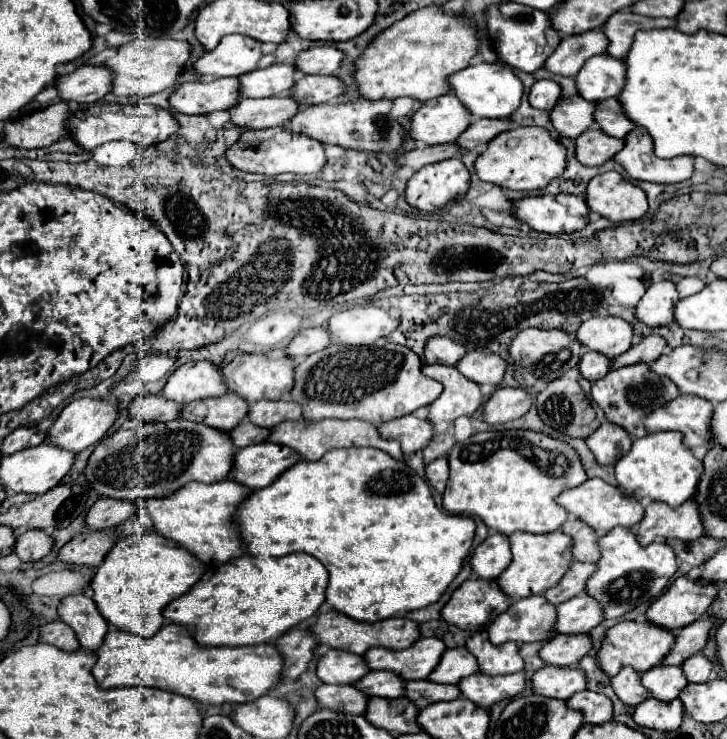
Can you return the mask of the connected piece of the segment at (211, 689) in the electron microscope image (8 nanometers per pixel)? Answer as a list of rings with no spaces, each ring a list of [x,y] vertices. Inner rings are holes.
[[[175,623],[163,625],[151,639],[137,637],[131,633],[123,633],[117,629],[111,629],[101,647],[95,651],[97,661],[93,665],[93,677],[99,683],[101,689],[115,689],[115,687],[157,687],[165,689],[183,697],[189,697],[193,701],[205,703],[205,705],[221,705],[221,703],[249,703],[257,697],[265,695],[271,687],[275,687],[281,679],[283,659],[277,653],[277,649],[271,643],[259,645],[259,647],[215,647],[215,651],[199,651],[195,643],[191,643],[191,635],[187,635],[185,627],[175,627]]]

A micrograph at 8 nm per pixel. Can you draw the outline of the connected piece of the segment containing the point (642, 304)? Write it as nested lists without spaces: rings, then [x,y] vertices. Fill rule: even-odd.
[[[659,281],[647,287],[645,295],[635,307],[635,317],[647,327],[663,327],[673,323],[673,309],[679,301],[675,283]]]

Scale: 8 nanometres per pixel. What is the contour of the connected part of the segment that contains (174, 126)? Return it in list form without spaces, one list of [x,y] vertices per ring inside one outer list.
[[[143,103],[139,105],[95,105],[89,109],[79,109],[75,111],[75,119],[71,119],[69,123],[71,137],[75,139],[77,145],[81,145],[87,151],[103,143],[117,141],[117,139],[131,141],[139,147],[149,147],[149,145],[165,141],[177,131],[179,131],[179,123],[171,111],[153,107],[153,105],[143,105]]]

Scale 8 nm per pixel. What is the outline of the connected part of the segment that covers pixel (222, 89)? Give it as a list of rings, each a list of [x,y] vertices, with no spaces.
[[[237,77],[215,81],[185,83],[171,95],[171,107],[187,115],[207,115],[211,111],[231,109],[241,99],[241,83]]]

